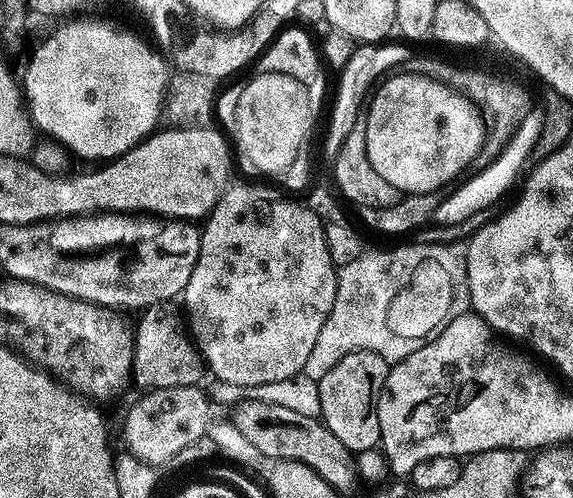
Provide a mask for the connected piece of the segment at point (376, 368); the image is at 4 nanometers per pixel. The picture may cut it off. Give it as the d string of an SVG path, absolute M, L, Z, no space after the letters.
M355 351L346 353L346 357L342 357L342 361L338 361L334 369L326 373L326 377L318 380L321 393L319 418L350 452L365 451L379 444L378 401L388 376L389 366L378 353Z

